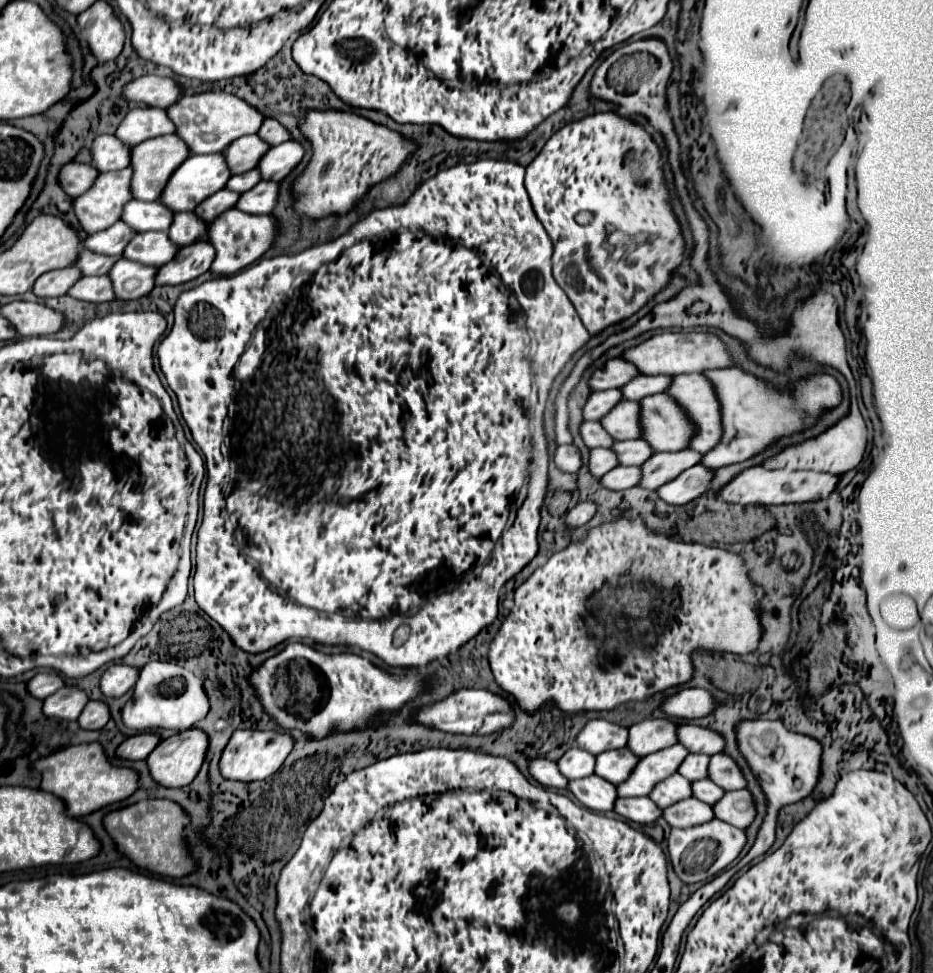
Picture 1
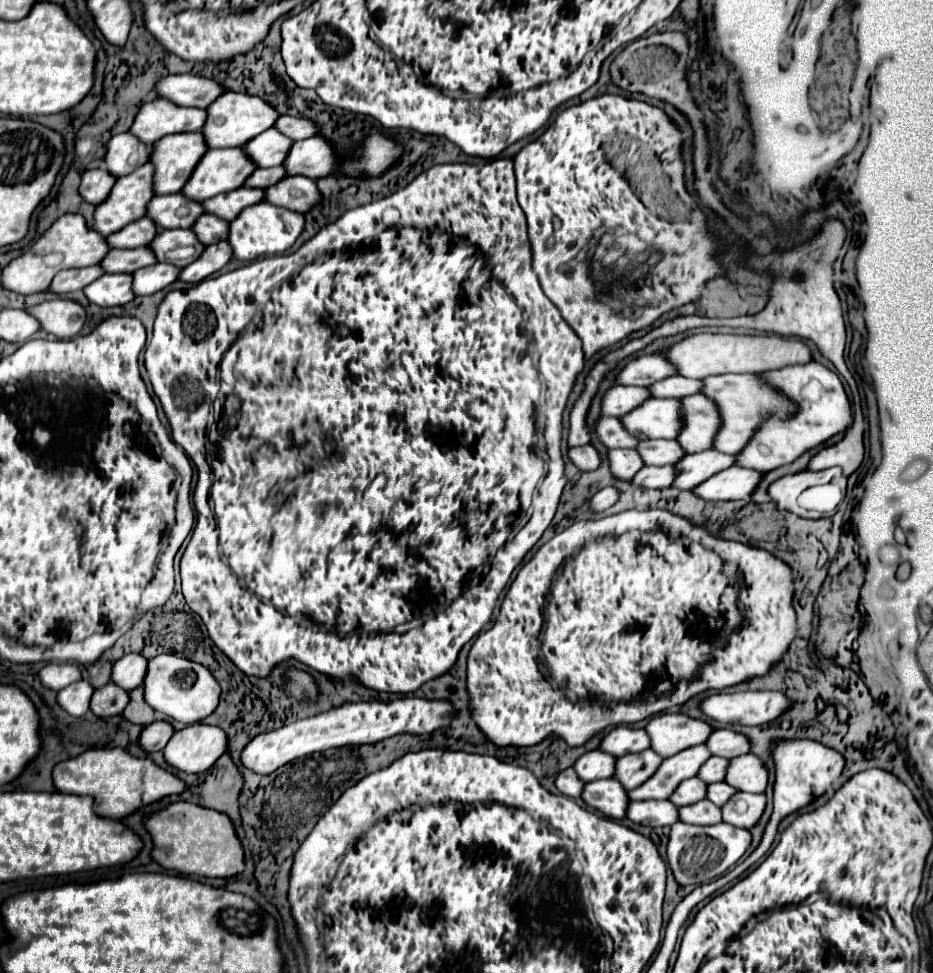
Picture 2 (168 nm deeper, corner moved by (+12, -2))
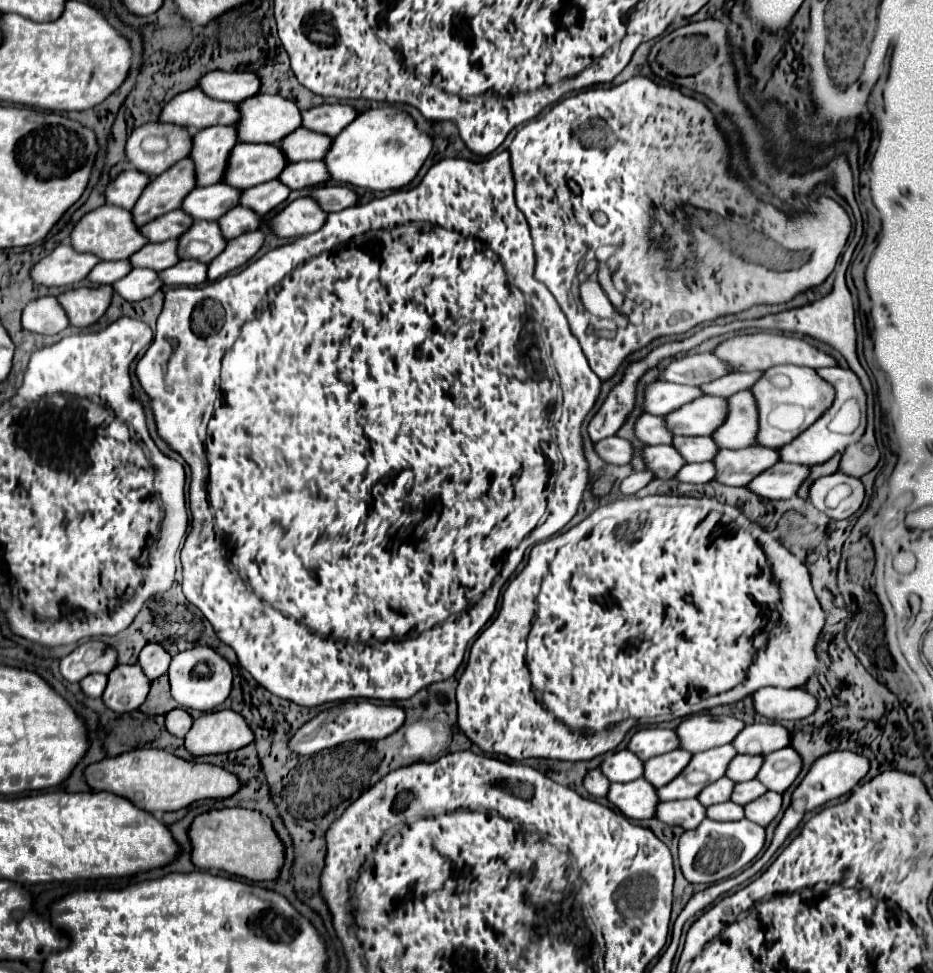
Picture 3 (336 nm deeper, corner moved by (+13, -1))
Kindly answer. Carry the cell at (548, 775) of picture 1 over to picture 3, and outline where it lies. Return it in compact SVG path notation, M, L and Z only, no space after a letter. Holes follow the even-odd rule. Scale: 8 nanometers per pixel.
M588 770L588 774L584 776L582 786L592 796L606 796L606 786L610 786L610 782L606 782L606 778L598 770Z

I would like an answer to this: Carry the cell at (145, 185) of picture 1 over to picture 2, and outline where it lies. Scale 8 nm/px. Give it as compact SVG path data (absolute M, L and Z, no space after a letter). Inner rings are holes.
M201 131L197 133L175 133L153 143L151 163L155 165L155 193L179 193L191 169L199 163L199 157L207 153L207 143Z

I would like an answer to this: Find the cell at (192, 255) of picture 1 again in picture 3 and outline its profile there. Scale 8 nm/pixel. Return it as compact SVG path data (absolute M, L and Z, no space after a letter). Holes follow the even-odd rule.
M254 230L254 232L246 232L238 238L228 240L226 248L222 250L222 254L218 254L210 264L208 264L208 272L206 272L206 280L214 282L218 278L222 278L224 274L232 272L234 268L242 266L246 260L250 260L262 246L264 242L264 232L262 230Z

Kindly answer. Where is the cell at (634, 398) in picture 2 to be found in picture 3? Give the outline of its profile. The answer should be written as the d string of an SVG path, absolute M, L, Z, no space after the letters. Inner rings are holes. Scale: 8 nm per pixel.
M658 380L644 388L644 412L664 416L698 396L702 396L702 392L698 392L698 388Z

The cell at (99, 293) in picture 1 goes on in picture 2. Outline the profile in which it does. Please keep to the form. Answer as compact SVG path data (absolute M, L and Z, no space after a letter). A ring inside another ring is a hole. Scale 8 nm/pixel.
M107 273L105 277L87 285L83 291L91 303L97 303L101 307L127 305L137 297L131 289L131 273Z

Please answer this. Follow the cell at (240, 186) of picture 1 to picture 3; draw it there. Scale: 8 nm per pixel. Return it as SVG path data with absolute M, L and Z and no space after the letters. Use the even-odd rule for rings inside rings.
M292 162L284 166L284 170L278 174L278 180L290 190L302 190L306 186L326 182L328 176L320 162Z

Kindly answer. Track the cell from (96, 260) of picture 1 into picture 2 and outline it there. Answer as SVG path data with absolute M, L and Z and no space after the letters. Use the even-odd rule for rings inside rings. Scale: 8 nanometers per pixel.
M151 247L137 249L111 249L109 255L99 263L107 273L133 273L147 265L157 263Z

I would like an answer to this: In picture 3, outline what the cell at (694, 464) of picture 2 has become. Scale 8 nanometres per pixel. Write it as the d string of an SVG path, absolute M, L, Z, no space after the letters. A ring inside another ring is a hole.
M742 448L742 450L720 450L712 464L716 468L714 480L726 486L744 486L762 470L778 462L778 452L774 448Z

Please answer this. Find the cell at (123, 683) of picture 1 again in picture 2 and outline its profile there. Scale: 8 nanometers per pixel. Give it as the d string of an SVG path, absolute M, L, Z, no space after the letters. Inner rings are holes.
M139 653L125 655L121 661L115 663L111 681L115 681L117 685L121 685L123 689L129 689L129 691L139 687L143 683L143 677L147 675L147 661L149 659L145 659Z

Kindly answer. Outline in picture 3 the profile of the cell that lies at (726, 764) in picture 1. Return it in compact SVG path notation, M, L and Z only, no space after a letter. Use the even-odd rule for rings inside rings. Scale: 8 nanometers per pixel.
M782 748L778 752L766 754L756 774L756 780L766 784L772 792L784 792L800 772L800 756L792 748Z

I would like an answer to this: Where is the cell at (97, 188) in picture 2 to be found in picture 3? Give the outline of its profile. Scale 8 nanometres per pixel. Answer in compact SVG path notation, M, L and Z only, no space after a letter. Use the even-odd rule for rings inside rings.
M122 170L104 190L106 204L114 204L120 208L130 208L134 200L138 198L138 192L142 192L142 184L146 184L150 176L138 172L138 170Z

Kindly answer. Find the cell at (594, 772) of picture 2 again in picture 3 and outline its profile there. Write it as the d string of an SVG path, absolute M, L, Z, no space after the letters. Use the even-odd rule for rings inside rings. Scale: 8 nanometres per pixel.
M628 750L608 754L598 768L610 782L630 782L642 778L642 760Z

